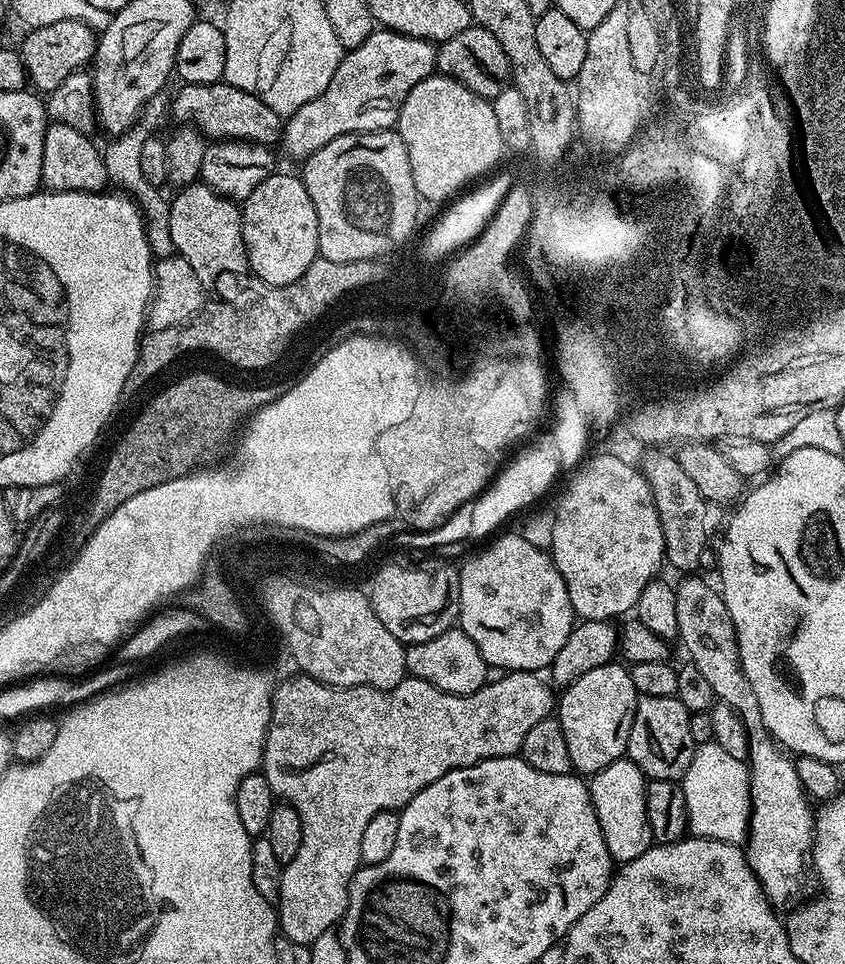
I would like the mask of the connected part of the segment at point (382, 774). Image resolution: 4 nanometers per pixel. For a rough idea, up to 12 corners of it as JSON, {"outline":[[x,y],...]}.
{"outline":[[275,685],[262,771],[302,818],[278,928],[348,909],[370,818],[517,755],[553,685]]}

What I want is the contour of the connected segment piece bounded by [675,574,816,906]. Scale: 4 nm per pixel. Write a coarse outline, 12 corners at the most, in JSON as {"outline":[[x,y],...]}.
{"outline":[[675,585],[679,643],[748,735],[746,855],[774,906],[809,867],[814,804],[768,732],[723,595]]}

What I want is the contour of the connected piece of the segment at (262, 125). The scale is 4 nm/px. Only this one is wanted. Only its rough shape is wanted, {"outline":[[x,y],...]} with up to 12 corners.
{"outline":[[223,82],[184,84],[170,116],[205,137],[275,145],[285,121]]}

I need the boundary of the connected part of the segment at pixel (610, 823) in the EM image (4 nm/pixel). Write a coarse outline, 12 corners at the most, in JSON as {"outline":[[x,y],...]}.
{"outline":[[627,758],[588,793],[617,865],[654,843],[644,771]]}

